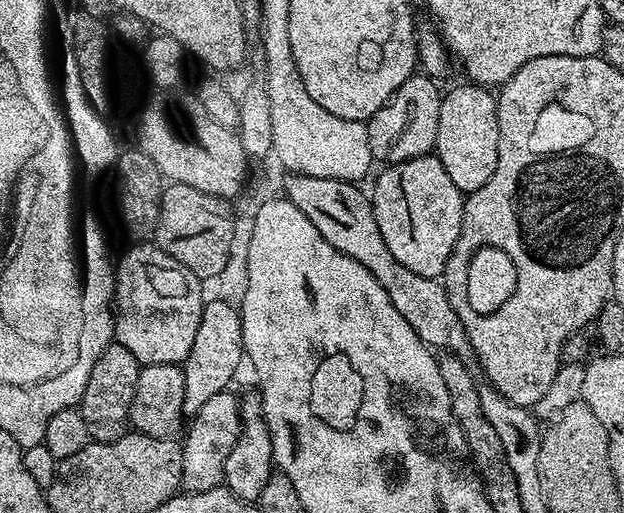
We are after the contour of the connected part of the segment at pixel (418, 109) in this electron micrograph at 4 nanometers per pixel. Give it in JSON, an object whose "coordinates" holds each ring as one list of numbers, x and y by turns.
{"coordinates":[[414,72,410,78,371,116,367,123,367,144,371,148,374,159,381,164,392,164,395,162,406,162,415,160,424,154,434,153,437,145,437,133,439,132,439,108,443,97,442,87,437,87,438,83,424,72]]}

